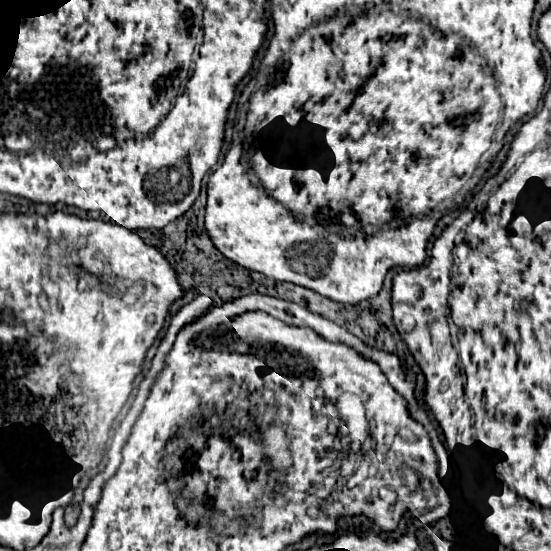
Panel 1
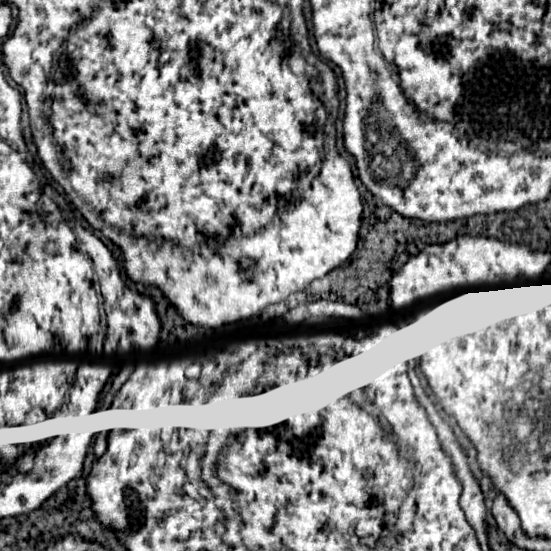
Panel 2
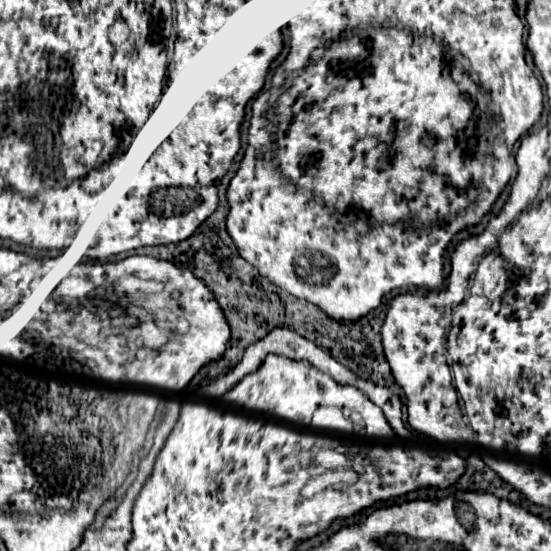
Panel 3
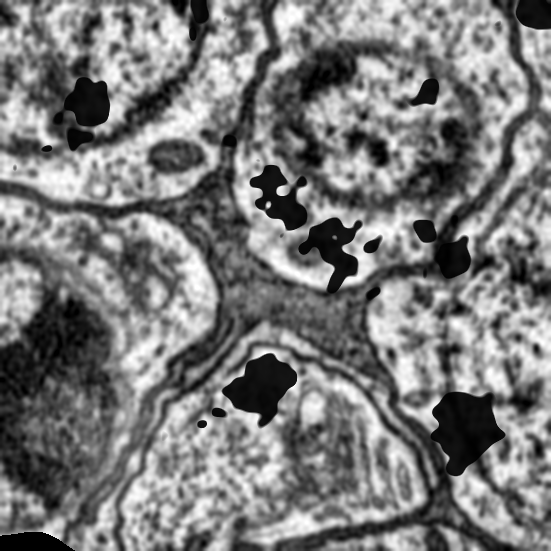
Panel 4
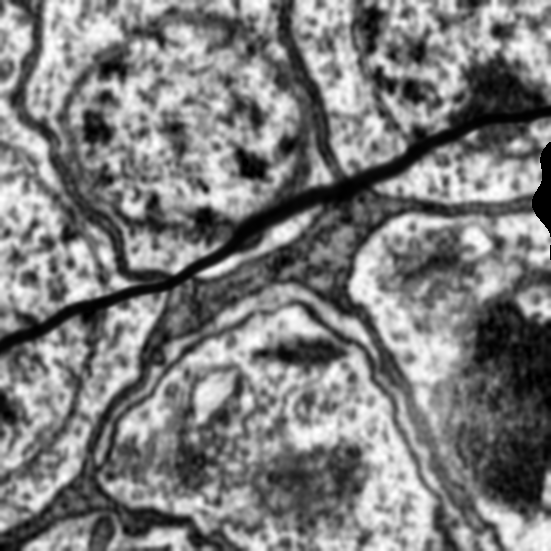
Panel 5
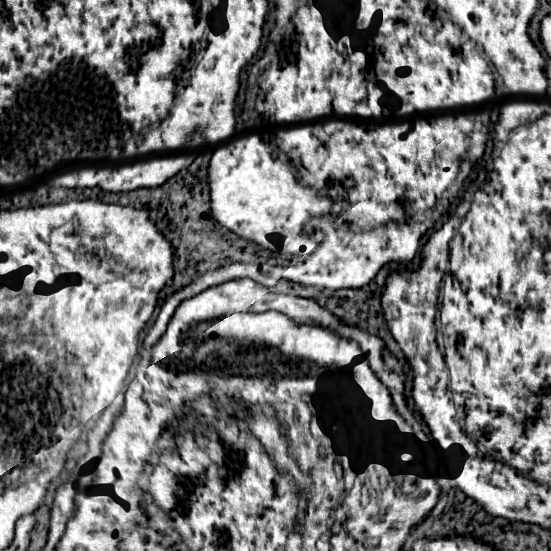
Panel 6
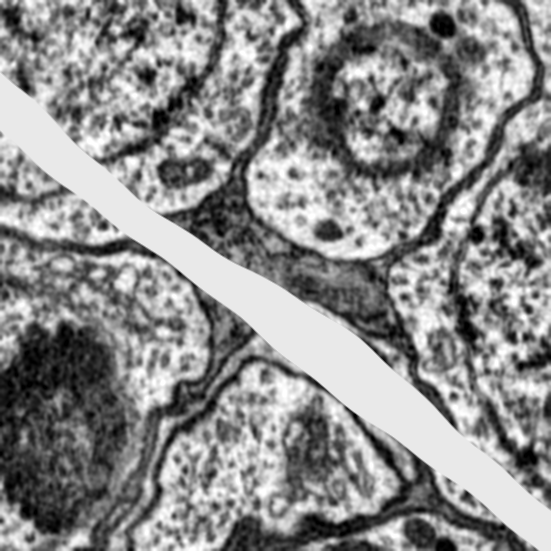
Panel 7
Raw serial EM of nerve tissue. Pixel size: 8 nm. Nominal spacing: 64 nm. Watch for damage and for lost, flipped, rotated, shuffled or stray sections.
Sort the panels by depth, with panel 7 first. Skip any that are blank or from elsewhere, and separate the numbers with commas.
7, 4, 3, 5, 1, 6, 2

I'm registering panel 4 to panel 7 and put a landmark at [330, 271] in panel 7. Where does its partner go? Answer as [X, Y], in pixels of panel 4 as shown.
[307, 298]

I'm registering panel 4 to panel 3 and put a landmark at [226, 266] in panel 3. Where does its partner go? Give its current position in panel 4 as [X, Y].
[215, 228]

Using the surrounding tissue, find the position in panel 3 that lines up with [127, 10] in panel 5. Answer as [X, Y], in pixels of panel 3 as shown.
[441, 4]

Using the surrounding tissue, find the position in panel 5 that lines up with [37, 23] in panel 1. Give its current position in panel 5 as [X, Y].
[529, 20]

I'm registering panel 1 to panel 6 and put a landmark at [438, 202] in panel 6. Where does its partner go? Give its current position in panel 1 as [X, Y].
[442, 215]

